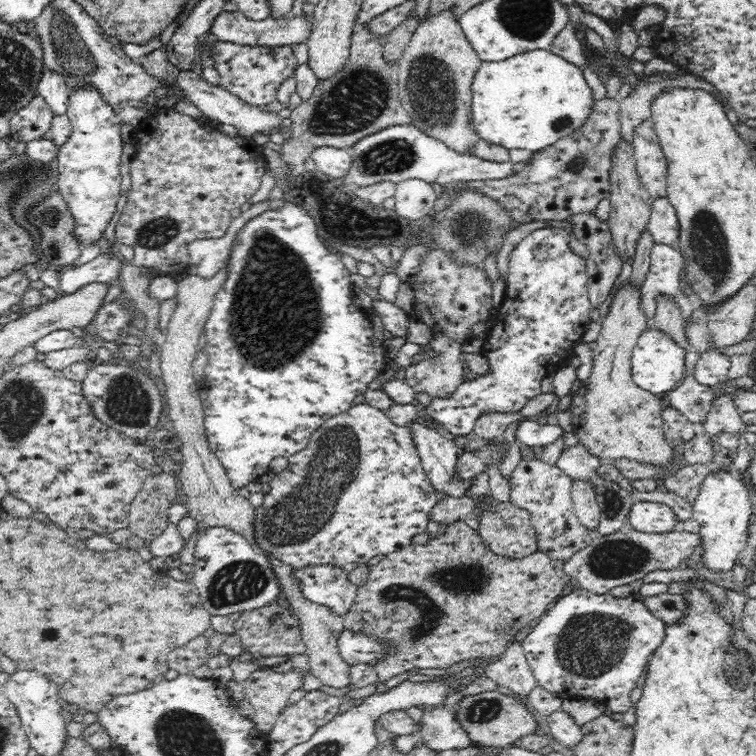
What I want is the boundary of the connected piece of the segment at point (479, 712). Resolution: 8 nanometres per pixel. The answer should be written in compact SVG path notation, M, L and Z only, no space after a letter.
M485 691L476 695L465 696L456 704L456 719L462 725L471 744L506 747L518 738L536 732L536 720L526 705L518 699L504 695L499 691Z

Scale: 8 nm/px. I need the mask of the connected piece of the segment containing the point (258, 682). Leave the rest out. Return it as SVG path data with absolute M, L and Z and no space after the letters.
M260 668L250 673L242 683L245 697L255 710L252 720L260 732L266 734L272 730L292 692L302 688L306 673L296 669L274 672Z

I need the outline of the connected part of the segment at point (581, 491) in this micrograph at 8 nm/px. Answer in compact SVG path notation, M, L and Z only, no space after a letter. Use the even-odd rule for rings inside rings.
M582 479L572 480L571 497L577 520L589 530L598 529L603 517L592 483Z

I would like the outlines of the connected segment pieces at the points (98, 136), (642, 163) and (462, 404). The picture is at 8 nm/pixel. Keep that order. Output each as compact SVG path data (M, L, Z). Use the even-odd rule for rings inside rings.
M92 85L77 89L71 90L66 112L71 122L71 133L68 140L59 146L53 167L58 170L58 191L74 217L73 235L84 247L105 234L122 193L120 157L123 142L120 130L123 122Z
M650 119L636 127L631 145L640 182L653 199L666 197L668 164Z
M559 227L536 229L518 242L510 253L505 297L496 310L497 327L480 352L490 364L489 372L481 377L470 374L466 381L457 386L451 397L434 397L425 408L426 414L456 437L470 434L478 418L486 412L520 412L529 400L542 393L540 382L564 367L568 360L567 352L582 342L582 336L591 322L589 314L593 307L587 289L588 264L586 258L580 258L572 252L569 245L571 237L571 233Z

